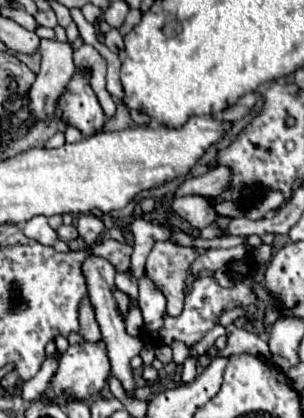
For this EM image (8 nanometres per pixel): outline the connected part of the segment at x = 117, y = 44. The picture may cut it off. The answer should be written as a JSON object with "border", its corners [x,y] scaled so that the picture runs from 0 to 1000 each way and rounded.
{"border":[[[372,67],[349,84],[342,96],[345,108],[372,124],[388,127],[395,120],[408,115],[405,89],[395,77]]]}

